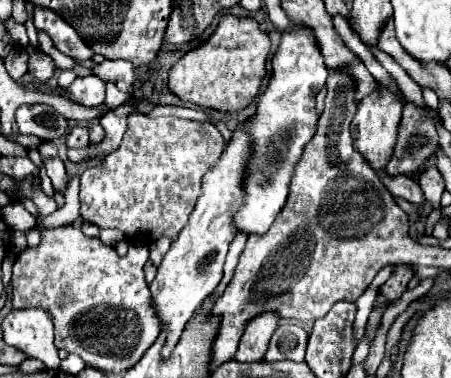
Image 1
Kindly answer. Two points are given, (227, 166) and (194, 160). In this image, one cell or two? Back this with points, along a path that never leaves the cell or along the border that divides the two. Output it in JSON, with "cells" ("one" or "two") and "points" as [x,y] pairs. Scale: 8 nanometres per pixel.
{"cells":"two","points":[[191,215],[202,192],[204,173],[207,173],[208,169],[214,168],[217,165],[225,146]]}

